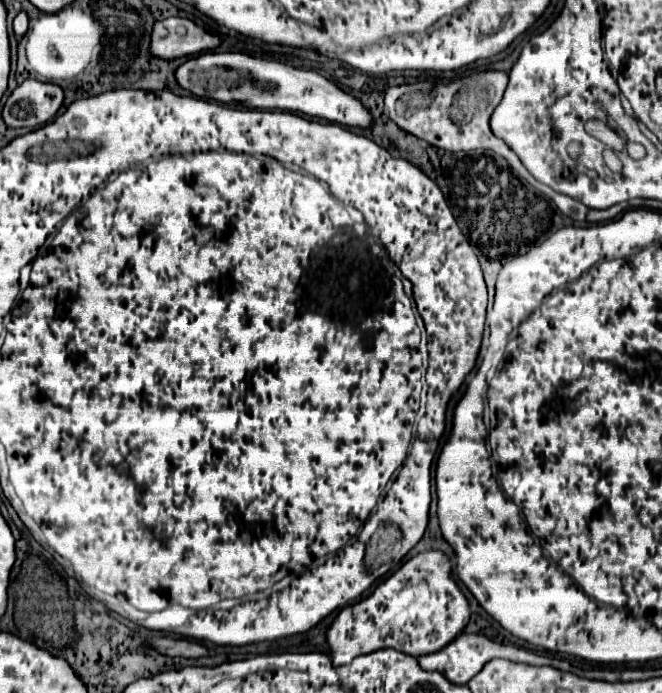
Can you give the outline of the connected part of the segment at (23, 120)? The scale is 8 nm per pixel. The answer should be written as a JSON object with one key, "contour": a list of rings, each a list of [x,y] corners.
{"contour":[[[24,80],[8,96],[2,120],[8,128],[38,128],[48,122],[62,106],[64,92],[56,84]]]}

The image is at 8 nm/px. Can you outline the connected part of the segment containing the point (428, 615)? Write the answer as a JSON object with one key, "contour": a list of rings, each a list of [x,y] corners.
{"contour":[[[422,552],[380,582],[366,600],[346,606],[328,630],[334,664],[350,664],[356,656],[380,648],[396,648],[404,654],[420,656],[452,642],[468,624],[470,610],[450,570],[450,558],[442,552]]]}

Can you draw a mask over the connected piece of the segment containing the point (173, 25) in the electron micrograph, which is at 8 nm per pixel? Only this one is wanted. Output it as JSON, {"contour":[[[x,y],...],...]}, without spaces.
{"contour":[[[166,18],[156,22],[150,36],[150,54],[162,60],[174,60],[180,56],[212,50],[220,44],[220,38],[204,32],[186,18]]]}

